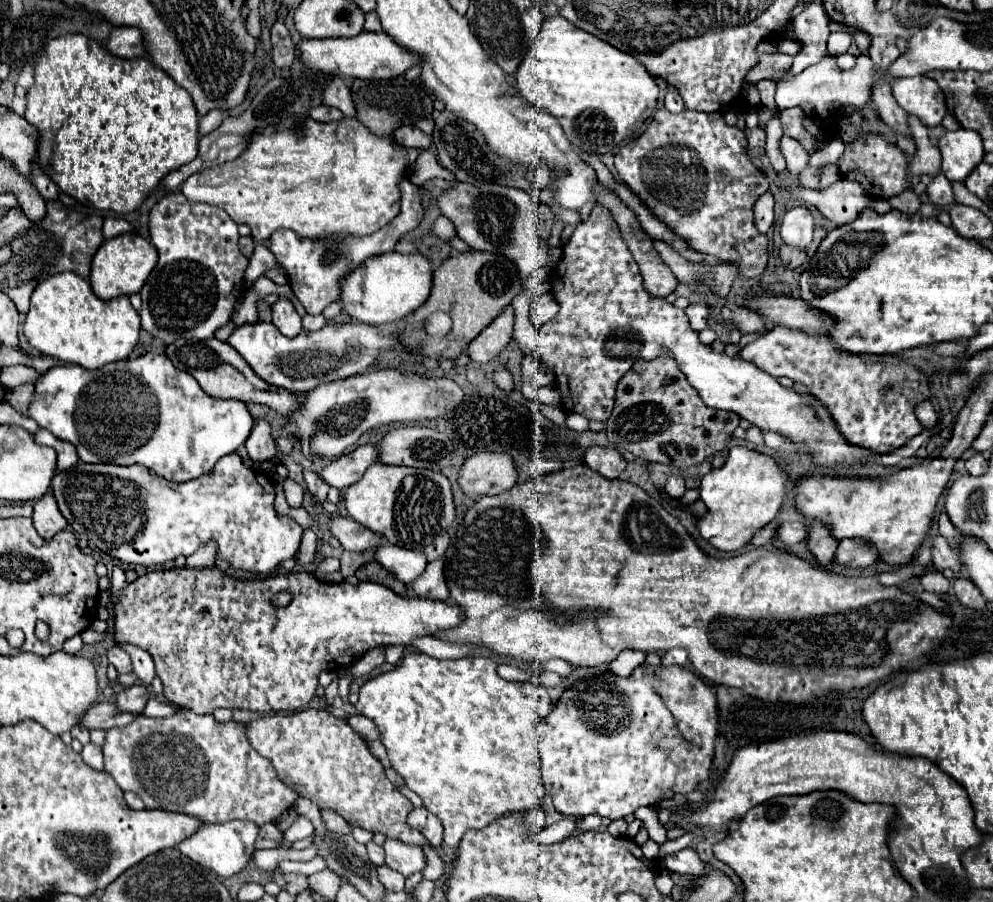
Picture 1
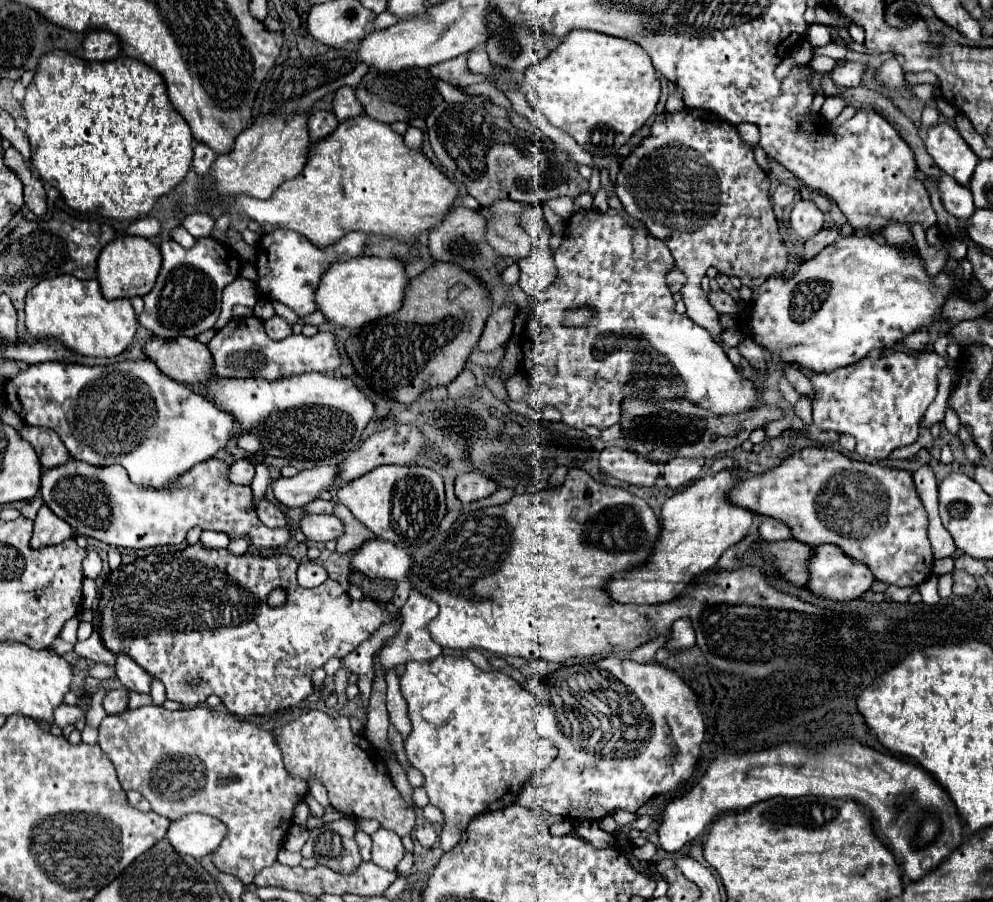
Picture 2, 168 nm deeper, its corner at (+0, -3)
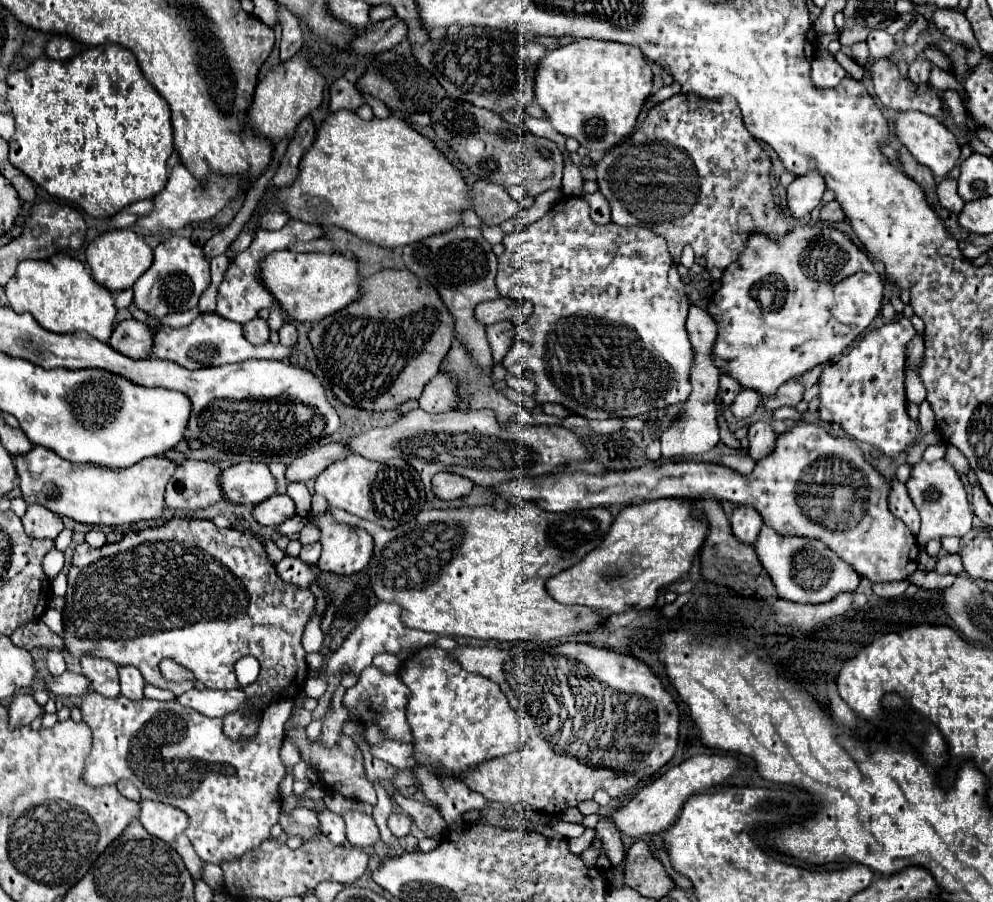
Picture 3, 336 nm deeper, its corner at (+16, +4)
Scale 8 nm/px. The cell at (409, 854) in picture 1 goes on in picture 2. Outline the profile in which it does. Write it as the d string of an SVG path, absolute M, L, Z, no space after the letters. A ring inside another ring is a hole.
M380 827L372 833L372 861L388 871L394 871L398 861L404 857L402 841L396 833Z

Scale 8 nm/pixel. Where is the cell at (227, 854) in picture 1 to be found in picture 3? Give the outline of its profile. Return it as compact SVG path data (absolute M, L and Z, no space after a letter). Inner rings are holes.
M140 800L140 822L152 836L168 844L188 828L188 816L182 810L152 800Z

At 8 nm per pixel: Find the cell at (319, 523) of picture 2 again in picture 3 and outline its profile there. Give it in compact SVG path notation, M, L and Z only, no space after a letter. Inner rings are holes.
M274 494L272 498L268 498L268 502L260 502L254 508L254 518L262 526L272 526L272 528L278 528L282 522L294 518L296 514L298 514L296 506L292 498L286 494Z

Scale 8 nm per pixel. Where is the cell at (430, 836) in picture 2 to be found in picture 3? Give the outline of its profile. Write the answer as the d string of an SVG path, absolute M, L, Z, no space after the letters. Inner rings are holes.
M392 814L388 818L388 828L392 830L394 836L402 838L402 836L408 836L410 834L410 828L412 828L412 818L408 814Z

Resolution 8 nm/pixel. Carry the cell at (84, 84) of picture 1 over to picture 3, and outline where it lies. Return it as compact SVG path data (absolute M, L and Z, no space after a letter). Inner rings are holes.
M104 44L102 50L98 46L86 48L64 62L44 56L26 70L10 72L6 84L6 100L16 120L16 132L10 138L10 162L48 194L84 208L92 218L106 218L138 200L156 196L164 188L166 160L174 150L170 108L142 76L130 50Z

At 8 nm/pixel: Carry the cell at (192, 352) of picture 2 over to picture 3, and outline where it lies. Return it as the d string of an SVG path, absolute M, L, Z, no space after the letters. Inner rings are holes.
M130 318L116 326L110 338L110 346L120 354L126 354L128 358L144 360L152 356L154 332L146 324Z

